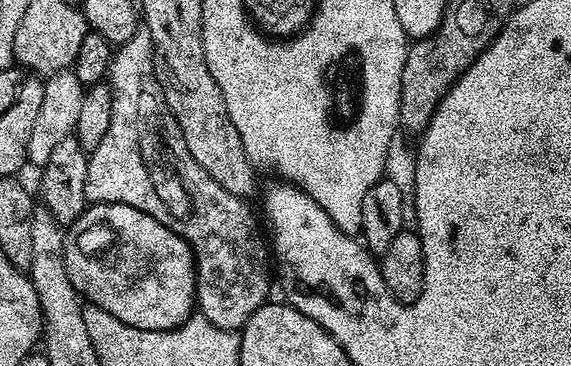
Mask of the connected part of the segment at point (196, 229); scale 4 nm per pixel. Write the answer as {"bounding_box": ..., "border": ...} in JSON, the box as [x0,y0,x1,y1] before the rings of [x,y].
{"bounding_box":[86,27,270,331],"border":[[[143,27],[137,28],[136,33],[113,52],[112,67],[107,76],[113,88],[112,118],[102,143],[91,150],[86,171],[86,195],[89,202],[97,205],[122,203],[134,207],[177,233],[196,256],[199,277],[196,283],[196,309],[199,316],[210,319],[210,323],[216,327],[239,331],[248,322],[250,315],[254,315],[254,311],[258,311],[258,307],[269,300],[270,249],[265,238],[263,241],[256,230],[256,217],[248,206],[251,204],[230,195],[230,191],[214,183],[214,179],[210,179],[210,175],[198,167],[198,159],[190,155],[184,133],[178,127],[156,78],[152,56],[152,36]]]}

